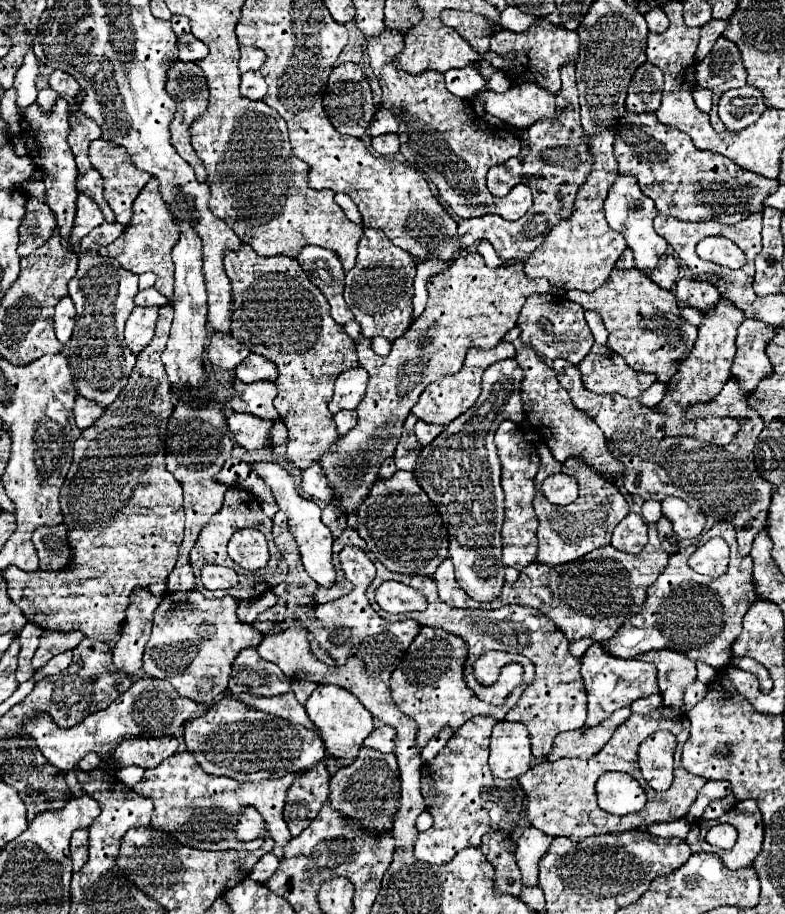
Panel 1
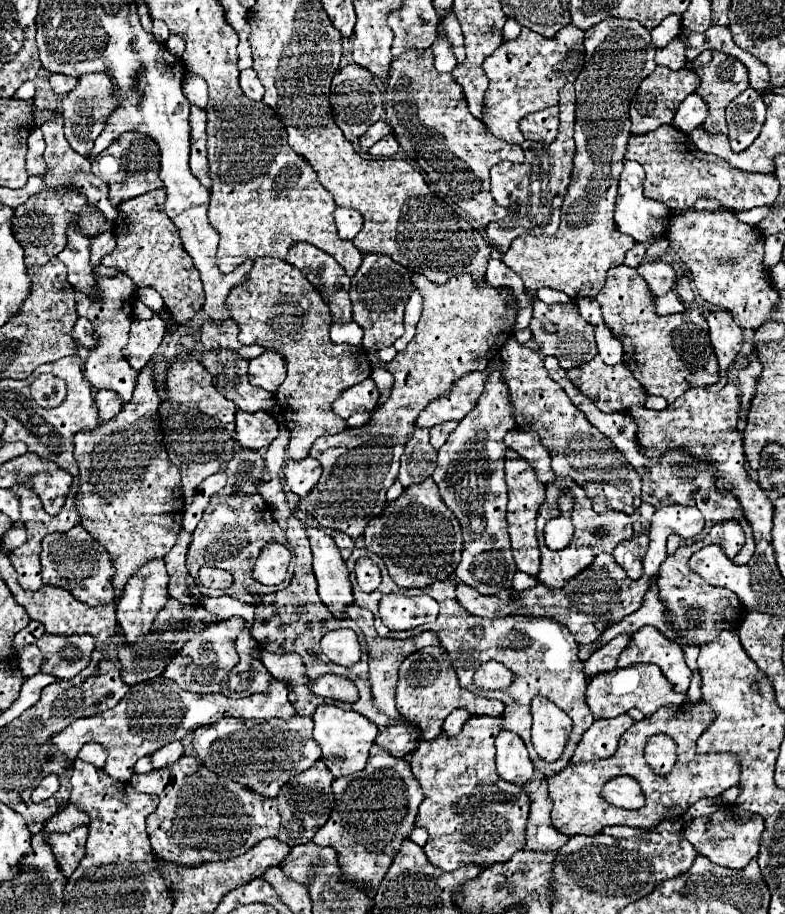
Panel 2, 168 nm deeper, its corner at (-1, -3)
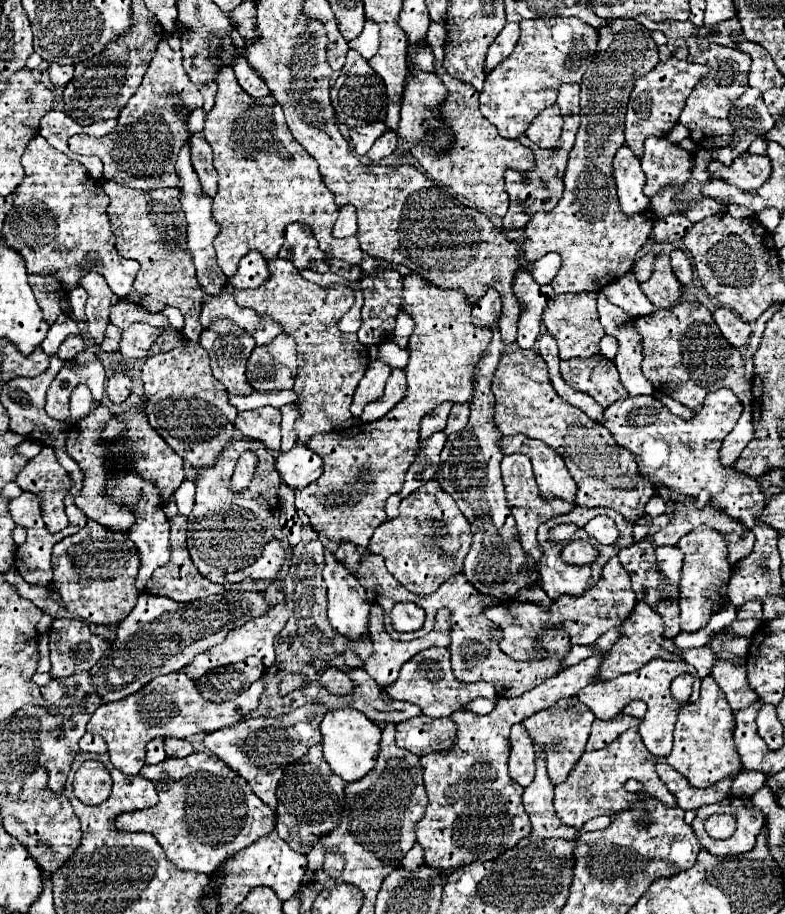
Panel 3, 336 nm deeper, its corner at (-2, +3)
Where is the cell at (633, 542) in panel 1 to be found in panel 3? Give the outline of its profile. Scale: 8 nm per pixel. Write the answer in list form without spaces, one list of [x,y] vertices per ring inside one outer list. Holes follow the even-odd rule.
[[[644,539],[630,547],[620,549],[618,559],[632,579],[632,589],[638,601],[648,603],[652,609],[656,609],[664,617],[664,637],[672,639],[674,633],[680,631],[680,623],[678,623],[680,609],[678,607],[672,609],[672,605],[666,605],[660,593],[656,593],[656,585],[660,583],[660,573],[656,569],[654,549],[656,545]]]

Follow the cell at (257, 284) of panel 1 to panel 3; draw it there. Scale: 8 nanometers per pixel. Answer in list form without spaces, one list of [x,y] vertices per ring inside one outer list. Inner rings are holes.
[[[274,257],[268,261],[270,277],[256,289],[236,289],[234,299],[240,307],[250,307],[258,317],[270,317],[282,325],[282,333],[290,335],[298,345],[298,373],[292,391],[298,395],[298,419],[294,431],[300,443],[308,443],[314,433],[332,431],[352,419],[352,395],[364,377],[370,355],[352,333],[338,329],[338,319],[352,307],[354,293],[346,285],[324,289],[306,281],[288,259]]]

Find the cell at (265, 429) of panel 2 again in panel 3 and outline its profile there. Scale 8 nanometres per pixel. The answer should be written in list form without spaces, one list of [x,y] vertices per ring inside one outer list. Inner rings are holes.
[[[260,407],[260,409],[252,409],[252,411],[240,411],[234,425],[236,425],[236,429],[242,431],[244,437],[262,441],[272,451],[280,449],[280,411],[278,409],[274,409],[274,407]]]

